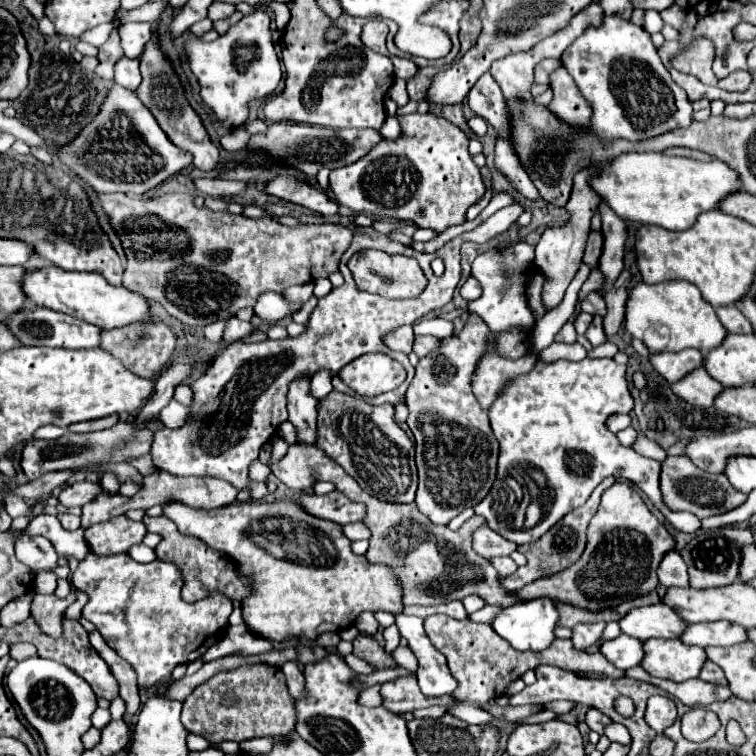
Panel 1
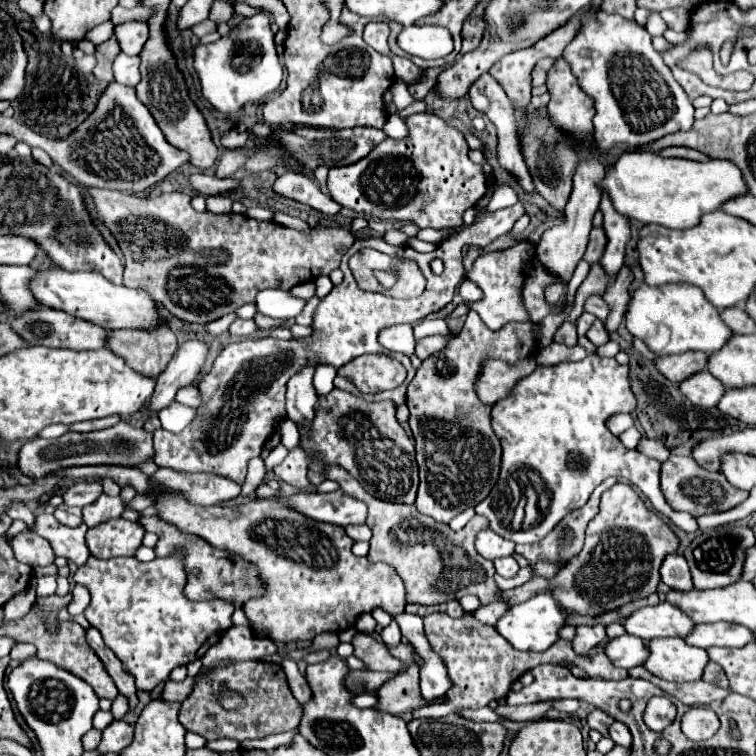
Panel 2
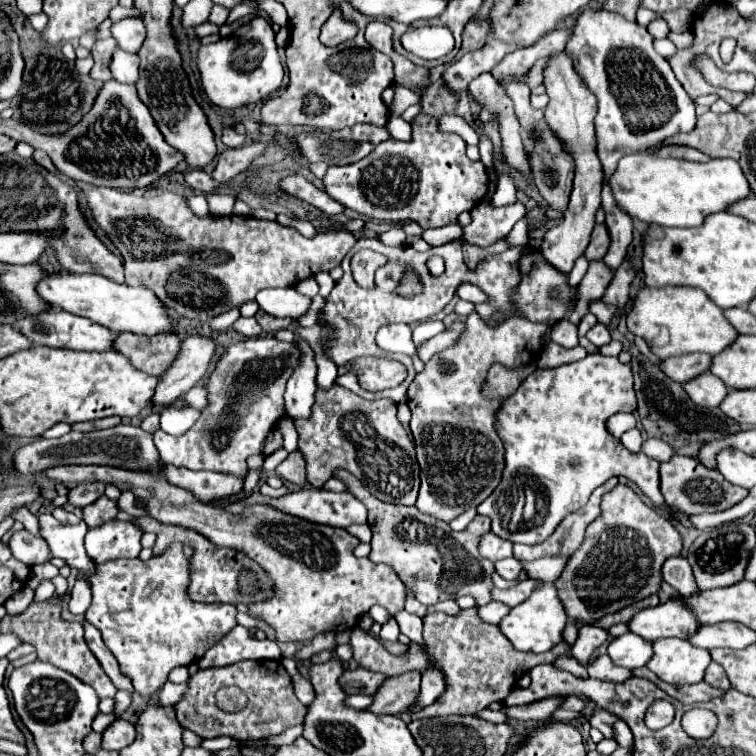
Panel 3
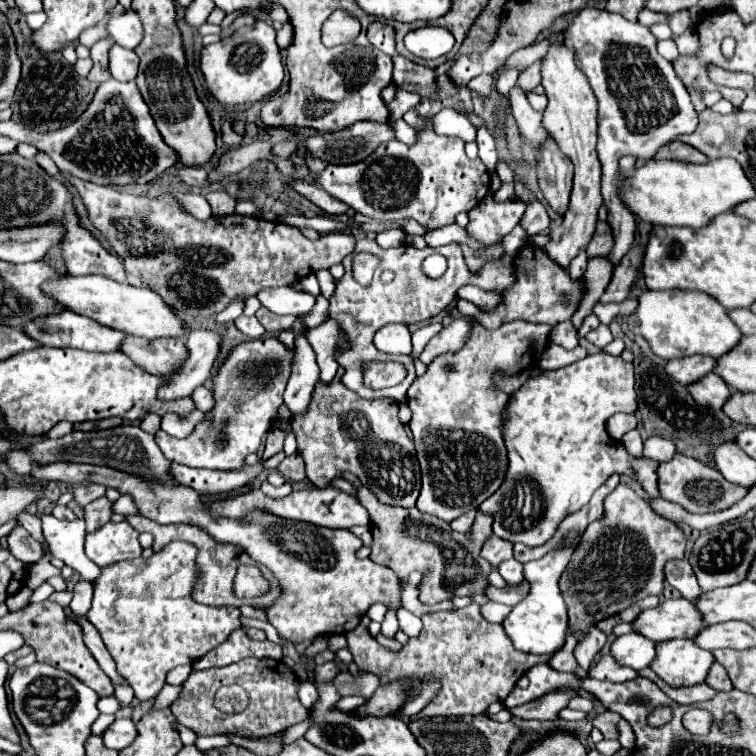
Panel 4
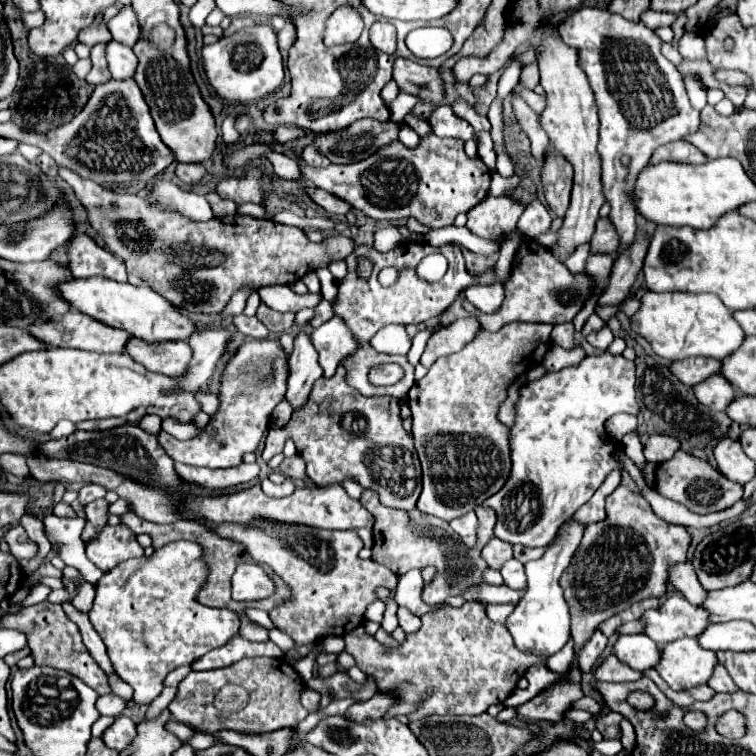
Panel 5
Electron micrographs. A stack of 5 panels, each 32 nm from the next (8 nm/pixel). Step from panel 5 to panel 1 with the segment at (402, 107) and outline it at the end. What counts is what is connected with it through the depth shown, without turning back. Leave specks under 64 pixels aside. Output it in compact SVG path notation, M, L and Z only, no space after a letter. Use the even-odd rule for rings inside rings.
M394 80L394 84L392 84L392 88L390 88L390 98L402 108L402 106L406 106L408 102L410 102L410 96L408 96L408 92L406 92L406 82L404 80Z

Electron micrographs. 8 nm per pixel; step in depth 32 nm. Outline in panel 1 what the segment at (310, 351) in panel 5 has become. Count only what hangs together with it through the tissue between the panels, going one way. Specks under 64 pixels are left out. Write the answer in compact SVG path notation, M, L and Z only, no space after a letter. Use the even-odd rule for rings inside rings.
M298 376L288 390L288 420L298 430L298 442L312 444L316 440L318 400L310 394L310 376Z

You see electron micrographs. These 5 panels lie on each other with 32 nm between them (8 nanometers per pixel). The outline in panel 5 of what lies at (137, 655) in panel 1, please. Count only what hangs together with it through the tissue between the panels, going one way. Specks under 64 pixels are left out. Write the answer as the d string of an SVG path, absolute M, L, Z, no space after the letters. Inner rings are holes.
M178 540L162 546L149 558L134 558L121 562L114 570L106 572L96 584L96 598L90 610L90 622L106 644L114 672L134 688L132 700L136 704L150 704L160 696L166 674L178 666L192 664L206 652L228 644L240 628L236 612L216 610L196 600L198 590L208 578L208 564L202 560L204 548L190 540Z

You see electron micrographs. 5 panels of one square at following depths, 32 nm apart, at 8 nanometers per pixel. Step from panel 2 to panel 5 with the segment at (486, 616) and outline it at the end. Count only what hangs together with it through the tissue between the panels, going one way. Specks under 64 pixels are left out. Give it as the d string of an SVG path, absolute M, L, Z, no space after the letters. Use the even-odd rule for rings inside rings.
M490 604L486 606L486 612L490 614L490 618L498 624L506 624L506 618L512 614L512 610L516 608L516 604L502 604L502 606L496 606L496 604Z

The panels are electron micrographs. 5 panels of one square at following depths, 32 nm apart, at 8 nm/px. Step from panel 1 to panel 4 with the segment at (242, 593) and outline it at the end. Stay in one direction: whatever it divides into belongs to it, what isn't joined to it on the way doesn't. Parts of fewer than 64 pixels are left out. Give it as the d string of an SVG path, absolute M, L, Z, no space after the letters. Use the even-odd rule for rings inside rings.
M134 514L126 516L126 522L128 522L136 532L150 532L150 534L154 536L154 546L152 546L154 552L158 552L162 546L166 546L168 542L174 542L174 540L186 540L186 542L192 542L192 544L198 546L198 550L200 550L200 554L198 554L200 578L198 578L198 584L196 584L196 588L194 588L194 600L200 602L200 604L208 604L208 606L234 606L234 608L249 605L257 608L266 608L271 606L282 594L277 579L270 570L262 566L259 567L262 576L270 580L270 592L256 597L254 600L238 600L238 598L234 598L232 580L234 580L236 568L238 568L240 564L254 564L254 560L252 560L244 550L240 550L238 546L218 542L218 540L214 540L208 532L204 532L202 528L198 528L198 526L194 526L194 524L168 524L168 526L162 526L162 524L154 524L152 520L142 520L142 516L134 516Z

